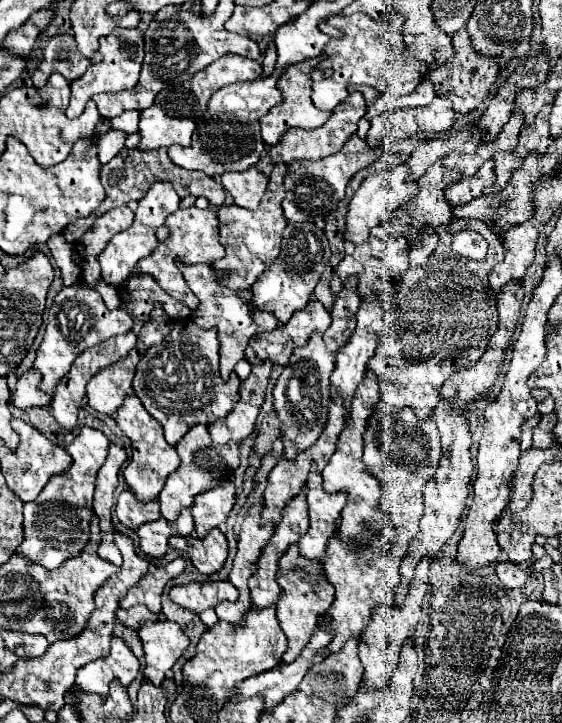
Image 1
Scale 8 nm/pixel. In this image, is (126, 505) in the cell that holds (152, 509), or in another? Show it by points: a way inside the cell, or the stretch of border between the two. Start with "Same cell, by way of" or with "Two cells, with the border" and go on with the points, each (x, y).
Same cell, by way of (139, 508)

